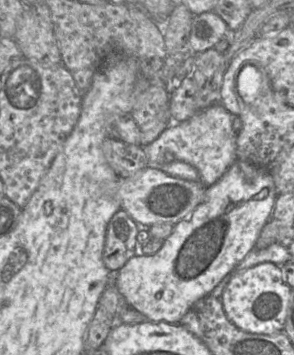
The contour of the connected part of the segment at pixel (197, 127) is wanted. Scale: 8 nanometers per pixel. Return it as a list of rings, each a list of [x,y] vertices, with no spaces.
[[[219,106],[210,113],[200,113],[198,119],[189,123],[173,123],[158,139],[150,145],[143,147],[147,156],[147,167],[149,163],[164,163],[164,155],[170,152],[176,160],[183,161],[194,166],[200,176],[200,181],[206,187],[214,185],[226,173],[226,171],[237,161],[236,155],[237,132],[232,126],[232,114],[223,107]]]

